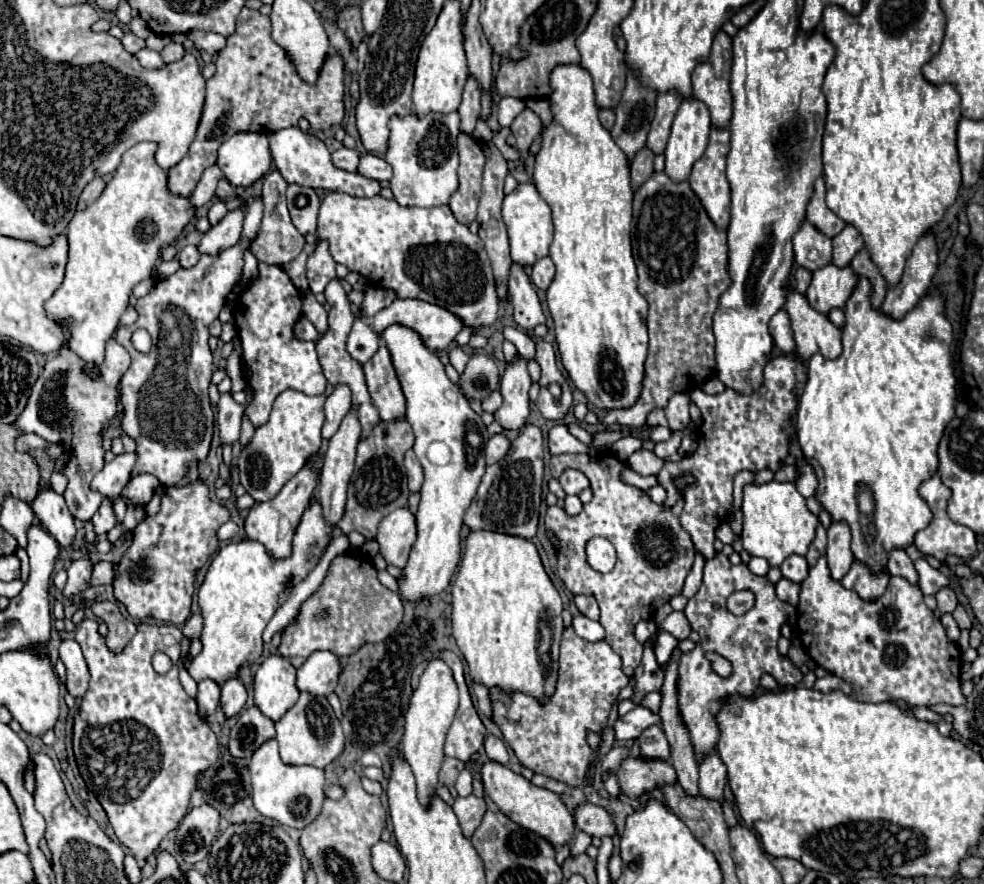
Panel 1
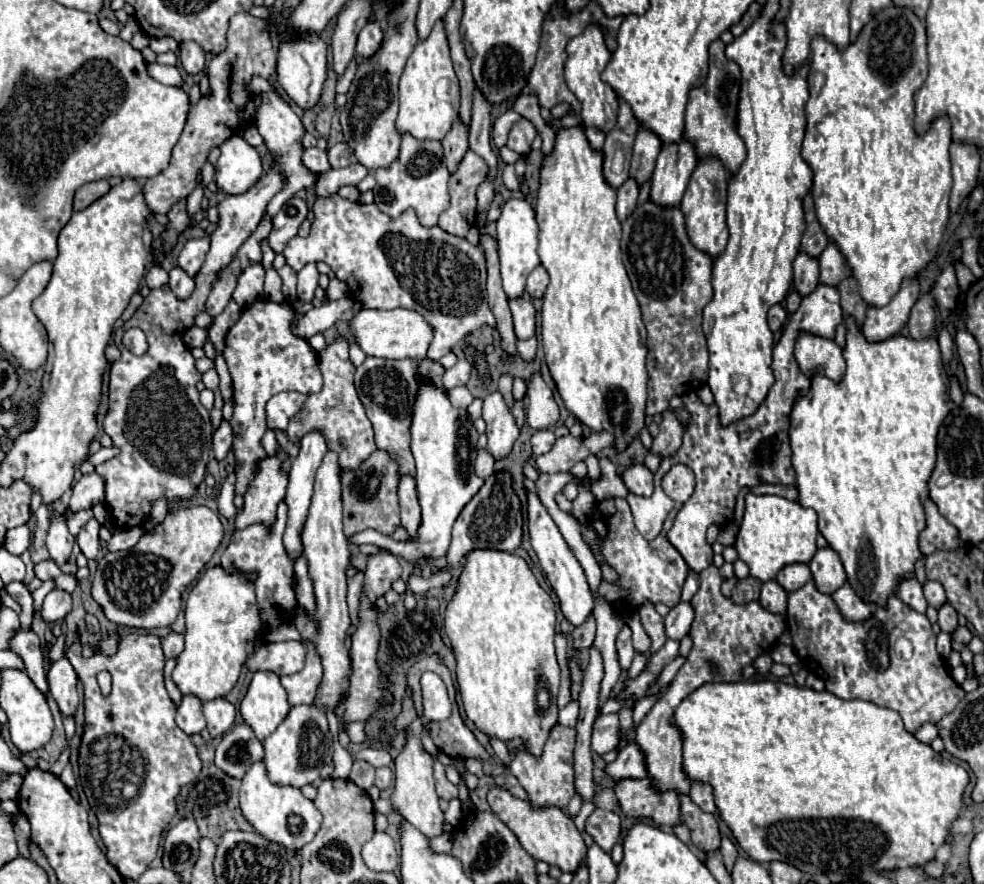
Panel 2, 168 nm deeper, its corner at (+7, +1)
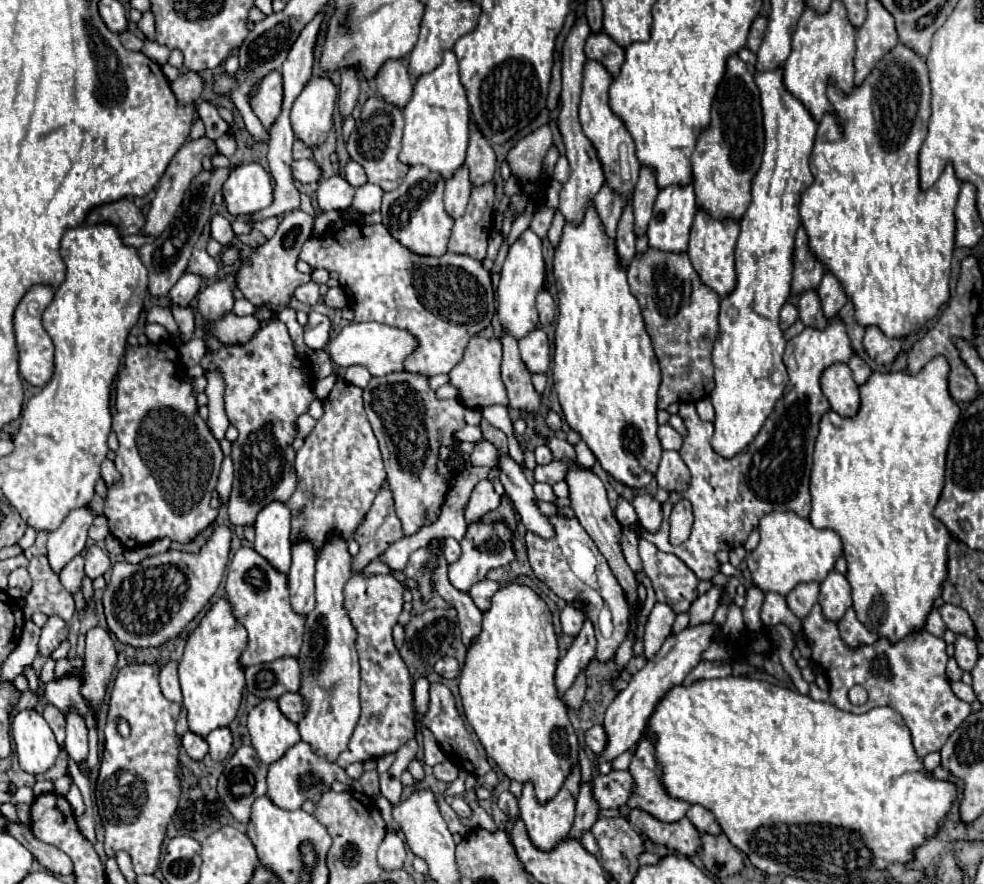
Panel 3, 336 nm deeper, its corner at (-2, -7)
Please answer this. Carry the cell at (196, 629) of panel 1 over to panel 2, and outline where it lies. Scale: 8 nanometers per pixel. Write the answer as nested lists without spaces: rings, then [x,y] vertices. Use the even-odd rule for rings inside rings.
[[[169,633],[167,637],[163,637],[161,647],[163,647],[165,659],[175,659],[175,657],[179,657],[179,653],[183,651],[183,635],[179,635],[179,633]]]

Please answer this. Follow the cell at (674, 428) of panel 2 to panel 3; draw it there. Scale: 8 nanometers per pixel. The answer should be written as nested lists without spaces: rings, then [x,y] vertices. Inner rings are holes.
[[[678,451],[662,453],[662,459],[660,459],[660,465],[656,471],[656,479],[658,479],[658,487],[662,487],[666,491],[680,493],[680,491],[684,491],[684,487],[688,487],[690,471]]]

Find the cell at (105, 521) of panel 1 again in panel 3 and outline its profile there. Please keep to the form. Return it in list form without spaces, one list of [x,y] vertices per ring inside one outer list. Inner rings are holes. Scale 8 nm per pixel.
[[[92,545],[84,551],[84,559],[86,559],[86,575],[90,579],[96,579],[100,575],[104,575],[108,569],[110,569],[110,559],[108,555],[98,547],[98,545]]]

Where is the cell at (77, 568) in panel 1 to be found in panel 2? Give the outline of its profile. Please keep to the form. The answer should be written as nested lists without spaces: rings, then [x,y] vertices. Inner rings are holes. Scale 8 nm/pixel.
[[[51,591],[45,601],[43,601],[43,609],[41,609],[41,619],[45,623],[55,623],[65,619],[65,615],[71,611],[71,595],[65,591]]]

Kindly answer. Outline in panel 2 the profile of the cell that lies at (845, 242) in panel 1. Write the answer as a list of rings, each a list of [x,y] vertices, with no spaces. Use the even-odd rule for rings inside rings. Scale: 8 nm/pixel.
[[[829,243],[819,257],[819,283],[837,287],[849,275],[851,275],[851,269],[847,267],[843,255],[833,243]]]

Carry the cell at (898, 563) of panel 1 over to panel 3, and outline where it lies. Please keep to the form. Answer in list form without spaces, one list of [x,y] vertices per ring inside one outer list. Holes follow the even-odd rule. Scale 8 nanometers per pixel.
[[[932,609],[932,611],[928,613],[924,629],[926,629],[928,633],[936,635],[936,637],[942,637],[942,635],[944,635],[944,629],[946,629],[946,625],[944,625],[944,621],[942,621],[942,617],[940,617],[938,609]]]

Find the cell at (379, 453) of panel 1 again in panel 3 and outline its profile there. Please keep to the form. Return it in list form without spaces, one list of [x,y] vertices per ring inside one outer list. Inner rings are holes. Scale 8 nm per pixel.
[[[384,485],[378,491],[370,511],[364,515],[364,519],[354,531],[354,539],[360,545],[354,567],[358,571],[364,569],[372,559],[376,559],[382,551],[386,551],[392,543],[400,541],[402,537],[402,521],[396,515],[392,491]]]

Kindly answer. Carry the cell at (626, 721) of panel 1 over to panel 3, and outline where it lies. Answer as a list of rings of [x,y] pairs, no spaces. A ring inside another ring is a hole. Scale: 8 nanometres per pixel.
[[[594,725],[590,731],[586,731],[586,747],[592,749],[596,755],[602,755],[606,745],[608,745],[608,735],[602,725]]]

